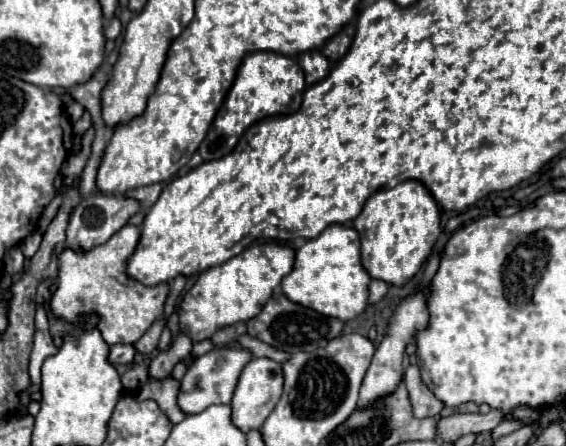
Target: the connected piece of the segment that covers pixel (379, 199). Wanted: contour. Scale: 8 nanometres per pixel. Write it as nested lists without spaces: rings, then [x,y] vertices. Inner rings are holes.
[[[407,180],[391,190],[375,192],[363,206],[363,212],[353,220],[353,228],[361,238],[361,262],[367,274],[391,286],[407,284],[439,238],[439,206],[417,180]]]

